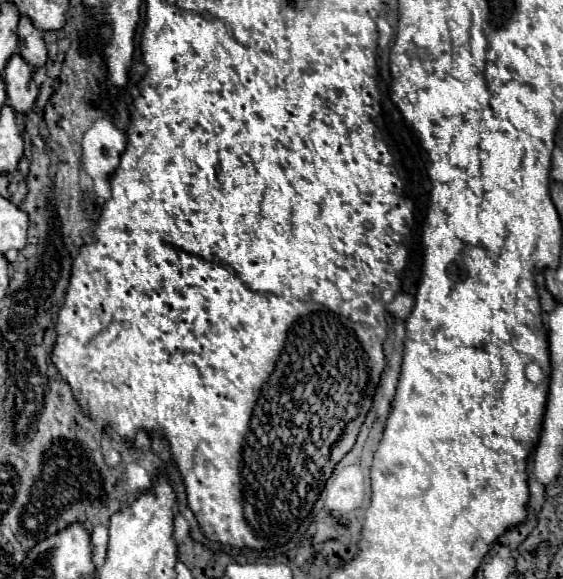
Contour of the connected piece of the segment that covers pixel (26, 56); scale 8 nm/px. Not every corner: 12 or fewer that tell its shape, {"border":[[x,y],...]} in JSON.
{"border":[[29,18],[19,22],[19,56],[33,68],[47,62],[47,48]]}

